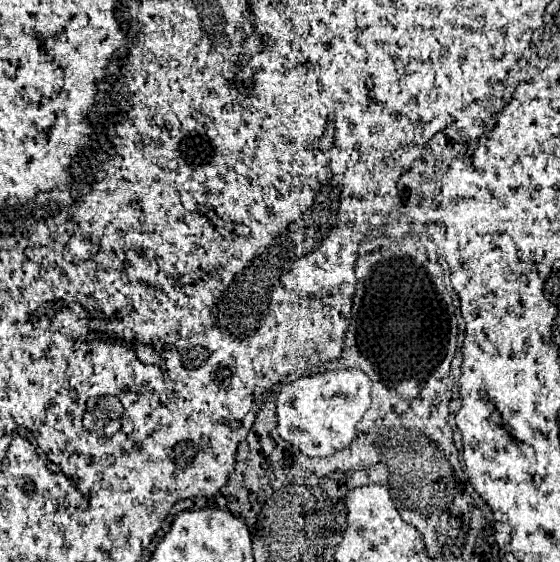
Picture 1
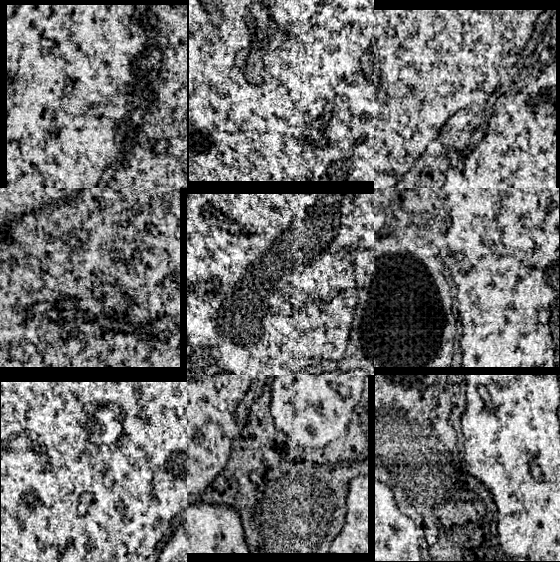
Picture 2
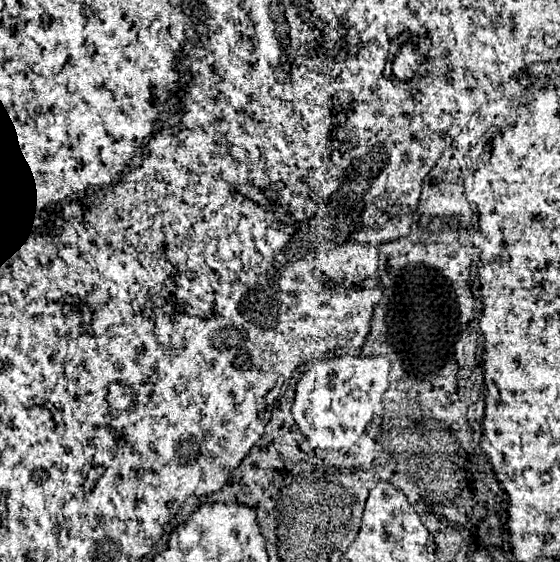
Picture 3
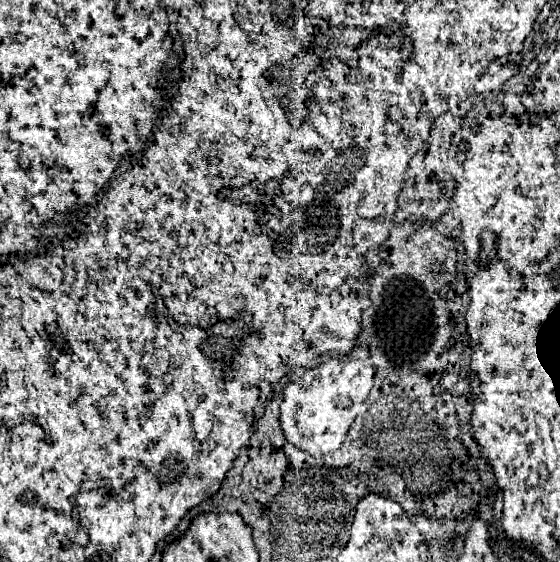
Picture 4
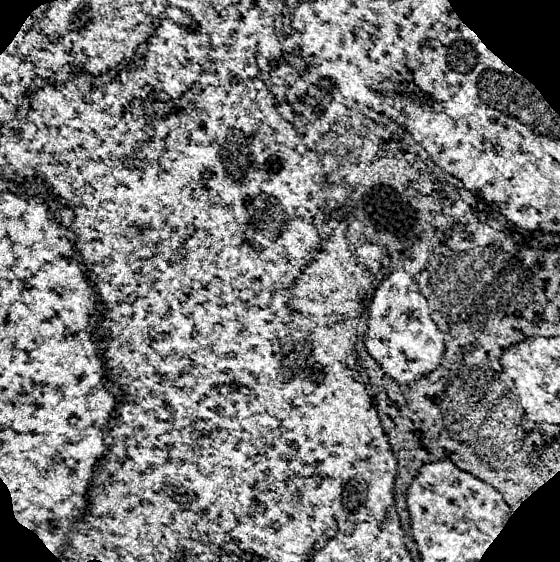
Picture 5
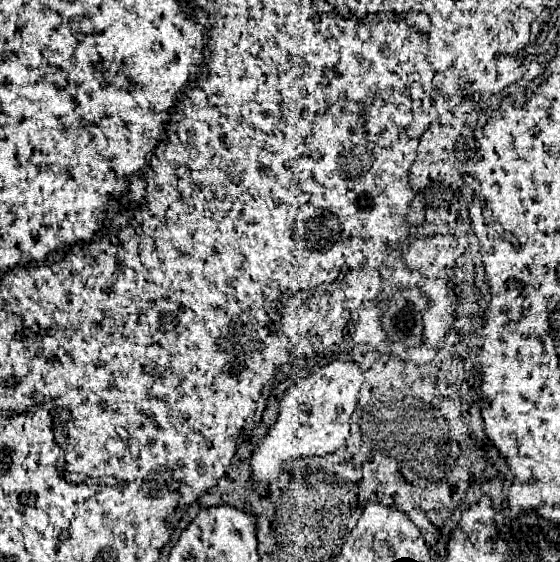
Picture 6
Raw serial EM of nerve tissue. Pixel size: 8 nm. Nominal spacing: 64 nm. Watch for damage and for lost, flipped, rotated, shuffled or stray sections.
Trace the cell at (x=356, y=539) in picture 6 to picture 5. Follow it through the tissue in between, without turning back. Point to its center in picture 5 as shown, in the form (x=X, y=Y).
(x=556, y=382)

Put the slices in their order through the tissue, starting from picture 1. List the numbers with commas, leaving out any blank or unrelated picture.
1, 2, 3, 4, 5, 6

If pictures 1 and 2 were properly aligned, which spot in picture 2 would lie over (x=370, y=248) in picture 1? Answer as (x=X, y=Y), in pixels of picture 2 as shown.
(x=370, y=254)

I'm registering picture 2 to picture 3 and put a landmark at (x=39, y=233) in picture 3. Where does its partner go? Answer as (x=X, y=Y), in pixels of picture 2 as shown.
(x=10, y=245)

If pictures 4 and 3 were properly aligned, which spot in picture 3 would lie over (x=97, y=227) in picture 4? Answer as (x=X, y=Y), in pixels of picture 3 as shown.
(x=121, y=210)

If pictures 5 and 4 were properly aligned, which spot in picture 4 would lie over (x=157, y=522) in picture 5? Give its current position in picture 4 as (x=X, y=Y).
(x=17, y=344)

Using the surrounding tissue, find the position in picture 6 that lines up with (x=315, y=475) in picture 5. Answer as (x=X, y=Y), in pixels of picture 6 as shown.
(x=155, y=434)

